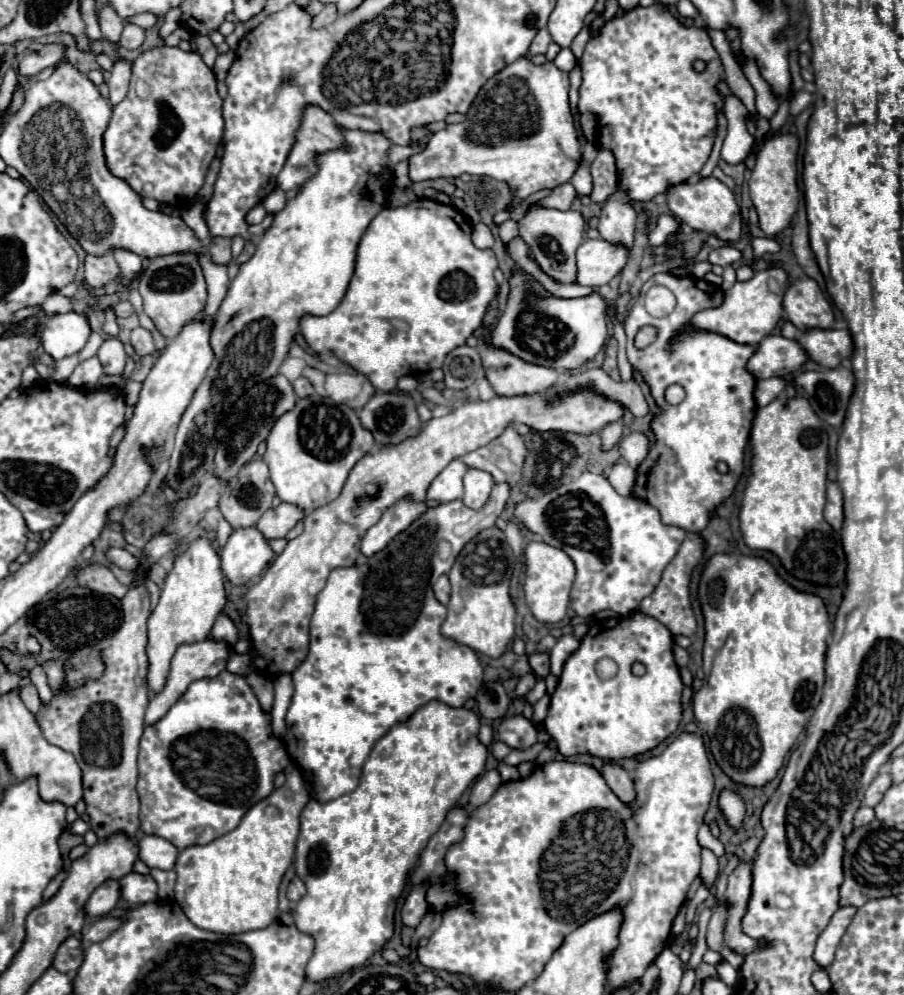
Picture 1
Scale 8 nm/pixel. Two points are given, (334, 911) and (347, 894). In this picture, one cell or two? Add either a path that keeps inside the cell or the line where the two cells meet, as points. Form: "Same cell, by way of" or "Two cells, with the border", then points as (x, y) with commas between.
Same cell, by way of (339, 900)

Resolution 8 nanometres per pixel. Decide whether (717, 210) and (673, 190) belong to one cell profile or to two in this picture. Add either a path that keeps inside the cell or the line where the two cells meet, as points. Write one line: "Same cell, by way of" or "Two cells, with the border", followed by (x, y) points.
Same cell, by way of (688, 196)

